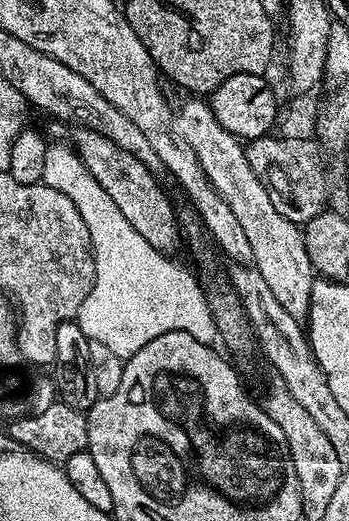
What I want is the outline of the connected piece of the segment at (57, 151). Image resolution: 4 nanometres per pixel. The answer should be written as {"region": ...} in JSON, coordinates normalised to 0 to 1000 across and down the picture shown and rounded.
{"region":[[[135,276],[117,353],[172,367],[172,374],[195,374],[252,436],[258,470],[269,478],[269,541],[218,614],[258,656],[298,658],[309,674],[358,689],[390,681],[413,658],[436,658],[447,643],[481,635],[527,635],[587,662],[625,655],[619,620],[607,597],[596,597],[590,562],[564,530],[544,526],[516,503],[496,501],[496,491],[436,474],[436,466],[344,413],[344,397],[321,390],[321,374],[264,344],[252,321],[241,321],[198,276]]]}

